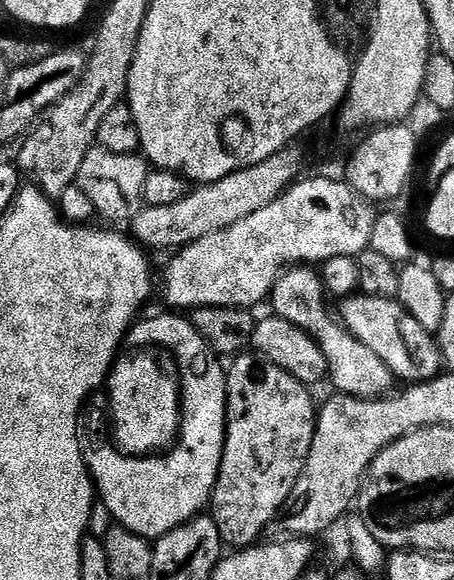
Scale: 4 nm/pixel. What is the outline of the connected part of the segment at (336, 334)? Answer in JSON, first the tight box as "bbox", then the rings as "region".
{"bbox":[270,266,394,400],"region":[[[308,266],[287,269],[277,280],[270,297],[271,311],[275,315],[286,318],[286,322],[294,322],[294,326],[306,330],[318,342],[328,362],[327,379],[330,384],[332,380],[337,393],[367,400],[391,393],[394,377],[386,362],[382,362],[370,346],[362,346],[362,342],[340,322],[337,313],[328,309],[328,302],[330,296],[325,291],[321,273]]]}

